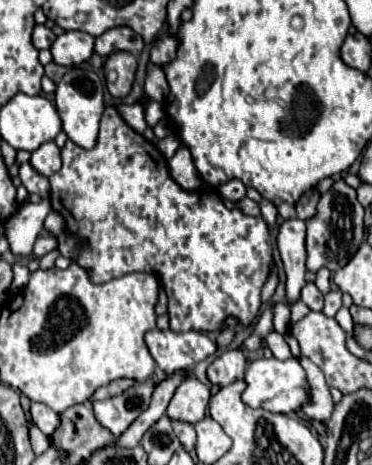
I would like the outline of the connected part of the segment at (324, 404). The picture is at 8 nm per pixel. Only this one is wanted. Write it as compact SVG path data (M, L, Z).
M300 357L298 361L304 367L306 377L308 377L308 385L310 385L310 401L306 405L302 405L302 411L310 419L328 421L334 411L334 403L330 397L330 389L324 381L324 373L308 357Z

